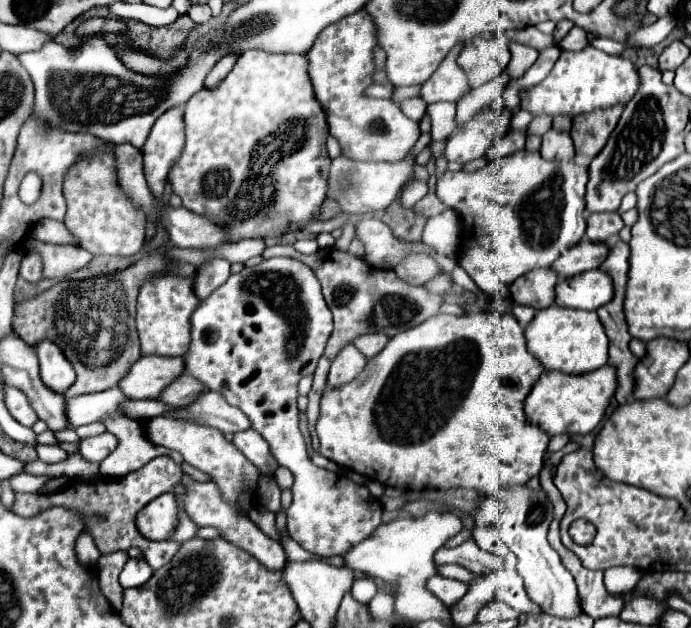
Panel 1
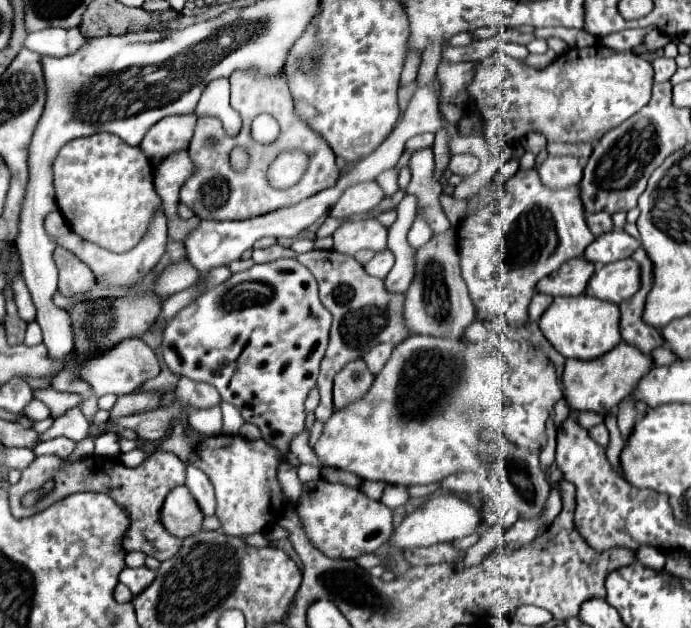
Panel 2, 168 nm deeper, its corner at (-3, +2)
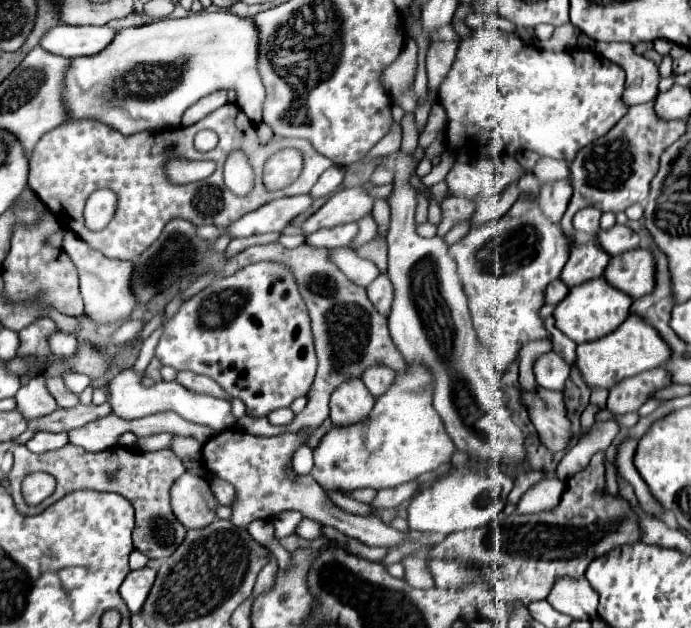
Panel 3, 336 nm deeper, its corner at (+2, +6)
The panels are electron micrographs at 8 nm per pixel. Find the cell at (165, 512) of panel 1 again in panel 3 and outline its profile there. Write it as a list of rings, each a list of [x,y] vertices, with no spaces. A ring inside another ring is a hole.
[[[190,472],[180,476],[170,488],[170,504],[176,520],[186,528],[204,528],[216,520],[216,498],[210,484]]]

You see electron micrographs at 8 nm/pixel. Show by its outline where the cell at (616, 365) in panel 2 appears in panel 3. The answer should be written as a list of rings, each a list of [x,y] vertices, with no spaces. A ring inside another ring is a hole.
[[[628,316],[628,320],[618,326],[612,334],[580,344],[576,348],[576,368],[588,388],[606,388],[610,390],[616,386],[620,380],[636,376],[646,370],[654,370],[670,360],[672,352],[666,346],[666,342],[658,336],[654,328],[650,328],[642,318],[638,316]]]

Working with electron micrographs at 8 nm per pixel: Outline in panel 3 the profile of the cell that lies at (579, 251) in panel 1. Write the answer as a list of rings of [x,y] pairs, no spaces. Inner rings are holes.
[[[616,224],[614,228],[602,230],[598,234],[598,244],[600,244],[602,250],[606,250],[606,254],[618,256],[622,252],[640,248],[640,236],[634,230],[630,230],[628,226]]]

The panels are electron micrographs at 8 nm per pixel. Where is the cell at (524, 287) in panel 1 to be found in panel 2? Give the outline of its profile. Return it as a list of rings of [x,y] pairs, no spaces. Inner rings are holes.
[[[571,258],[559,272],[553,272],[551,276],[543,278],[539,282],[539,292],[551,294],[551,296],[579,296],[585,292],[591,276],[595,272],[595,264],[585,258]]]

